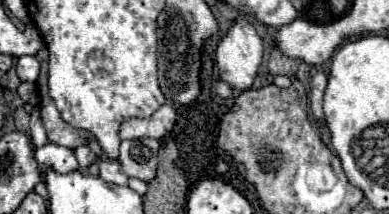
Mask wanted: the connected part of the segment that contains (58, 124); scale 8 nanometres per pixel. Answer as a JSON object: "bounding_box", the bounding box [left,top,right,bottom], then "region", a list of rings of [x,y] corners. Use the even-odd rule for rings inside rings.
{"bounding_box":[36,47,92,149],"region":[[[42,47],[42,51],[38,51],[36,59],[42,63],[42,71],[40,71],[40,77],[38,77],[38,93],[40,93],[40,117],[42,117],[42,125],[46,129],[46,135],[48,135],[48,141],[52,143],[58,143],[58,145],[64,145],[68,149],[74,149],[78,145],[86,145],[92,135],[88,135],[86,131],[82,129],[72,129],[60,115],[60,111],[56,109],[54,101],[50,99],[48,95],[48,49]]]}

